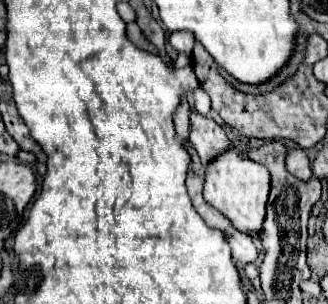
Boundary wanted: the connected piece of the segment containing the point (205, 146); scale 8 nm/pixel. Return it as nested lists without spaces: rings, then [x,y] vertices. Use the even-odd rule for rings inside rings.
[[[200,113],[190,115],[190,141],[198,151],[202,165],[232,145],[224,129],[214,119],[208,119]]]

